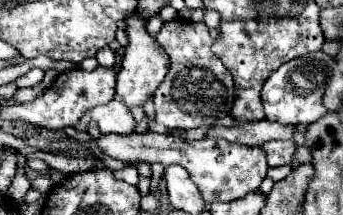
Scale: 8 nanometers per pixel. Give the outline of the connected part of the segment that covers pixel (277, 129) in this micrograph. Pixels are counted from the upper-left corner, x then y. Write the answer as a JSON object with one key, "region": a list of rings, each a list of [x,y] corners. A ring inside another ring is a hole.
{"region":[[[259,120],[259,122],[251,122],[251,124],[243,124],[243,126],[233,126],[233,128],[225,128],[225,126],[215,126],[207,132],[207,136],[213,138],[225,138],[229,142],[239,142],[239,144],[249,144],[249,146],[259,146],[263,142],[269,140],[293,140],[293,134],[297,130],[303,130],[303,126],[299,128],[291,128],[285,124],[275,124],[269,120]]]}

